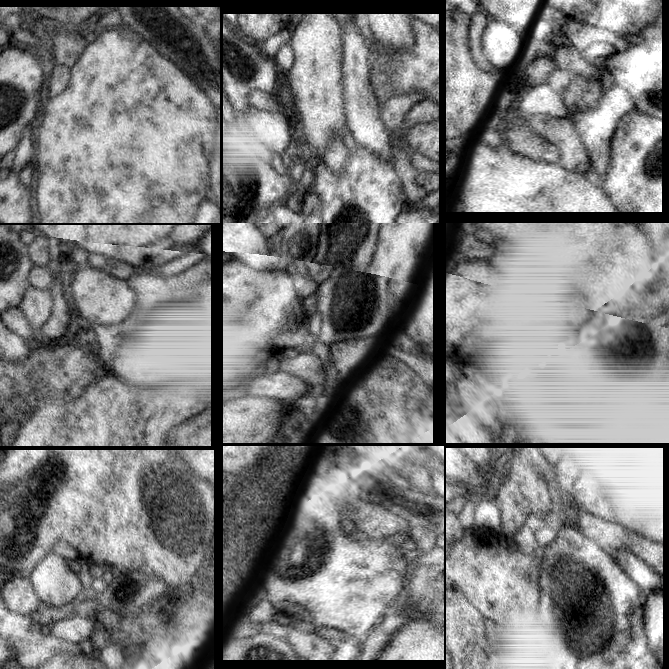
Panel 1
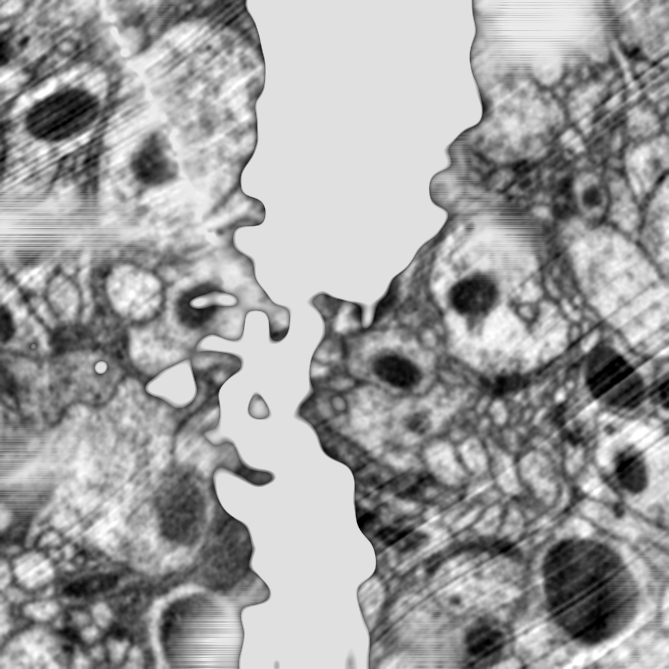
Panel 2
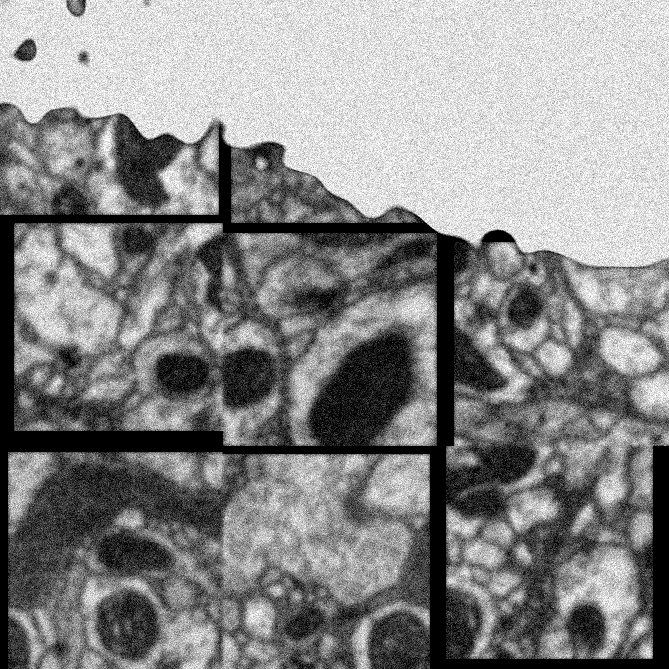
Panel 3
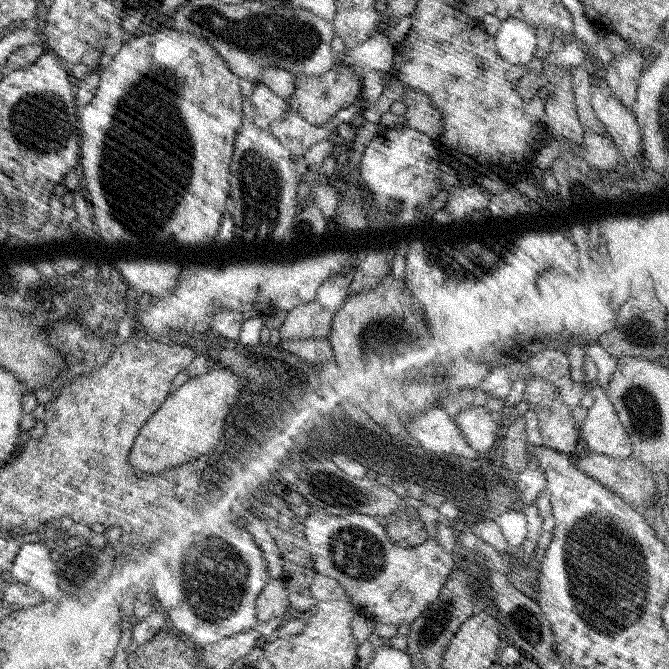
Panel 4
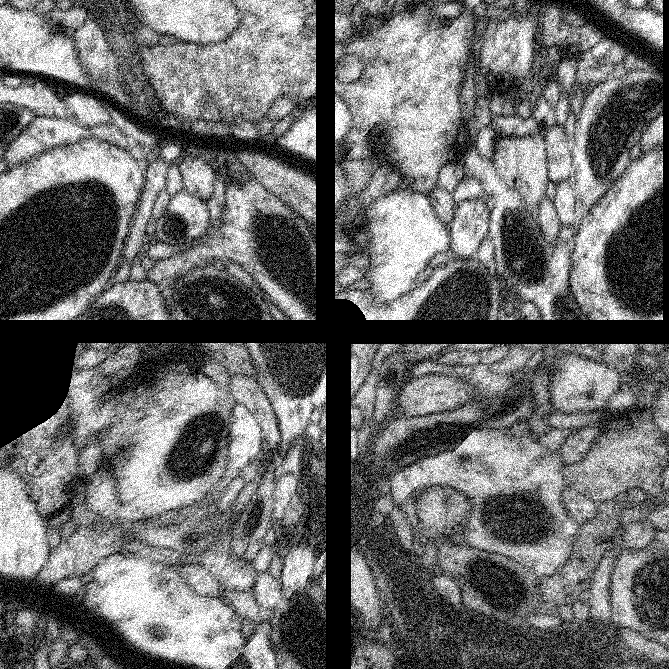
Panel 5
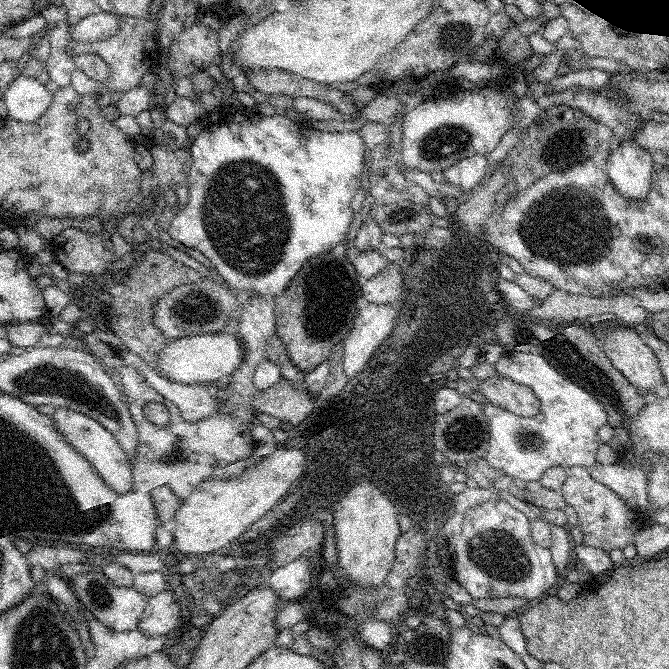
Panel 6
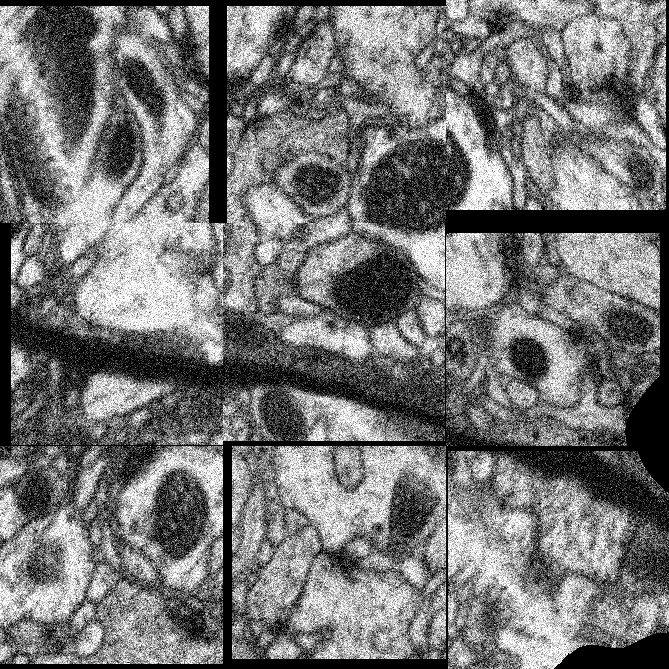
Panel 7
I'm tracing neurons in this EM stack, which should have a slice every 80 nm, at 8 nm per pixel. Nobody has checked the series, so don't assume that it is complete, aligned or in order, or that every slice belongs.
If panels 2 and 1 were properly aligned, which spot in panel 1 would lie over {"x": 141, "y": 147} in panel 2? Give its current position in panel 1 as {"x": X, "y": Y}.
{"x": 78, "y": 143}

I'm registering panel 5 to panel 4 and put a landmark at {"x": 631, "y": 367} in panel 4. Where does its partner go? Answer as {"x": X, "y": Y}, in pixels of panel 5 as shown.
{"x": 148, "y": 500}

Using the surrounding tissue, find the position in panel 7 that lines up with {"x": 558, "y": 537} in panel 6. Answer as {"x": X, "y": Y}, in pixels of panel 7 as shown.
{"x": 241, "y": 561}

